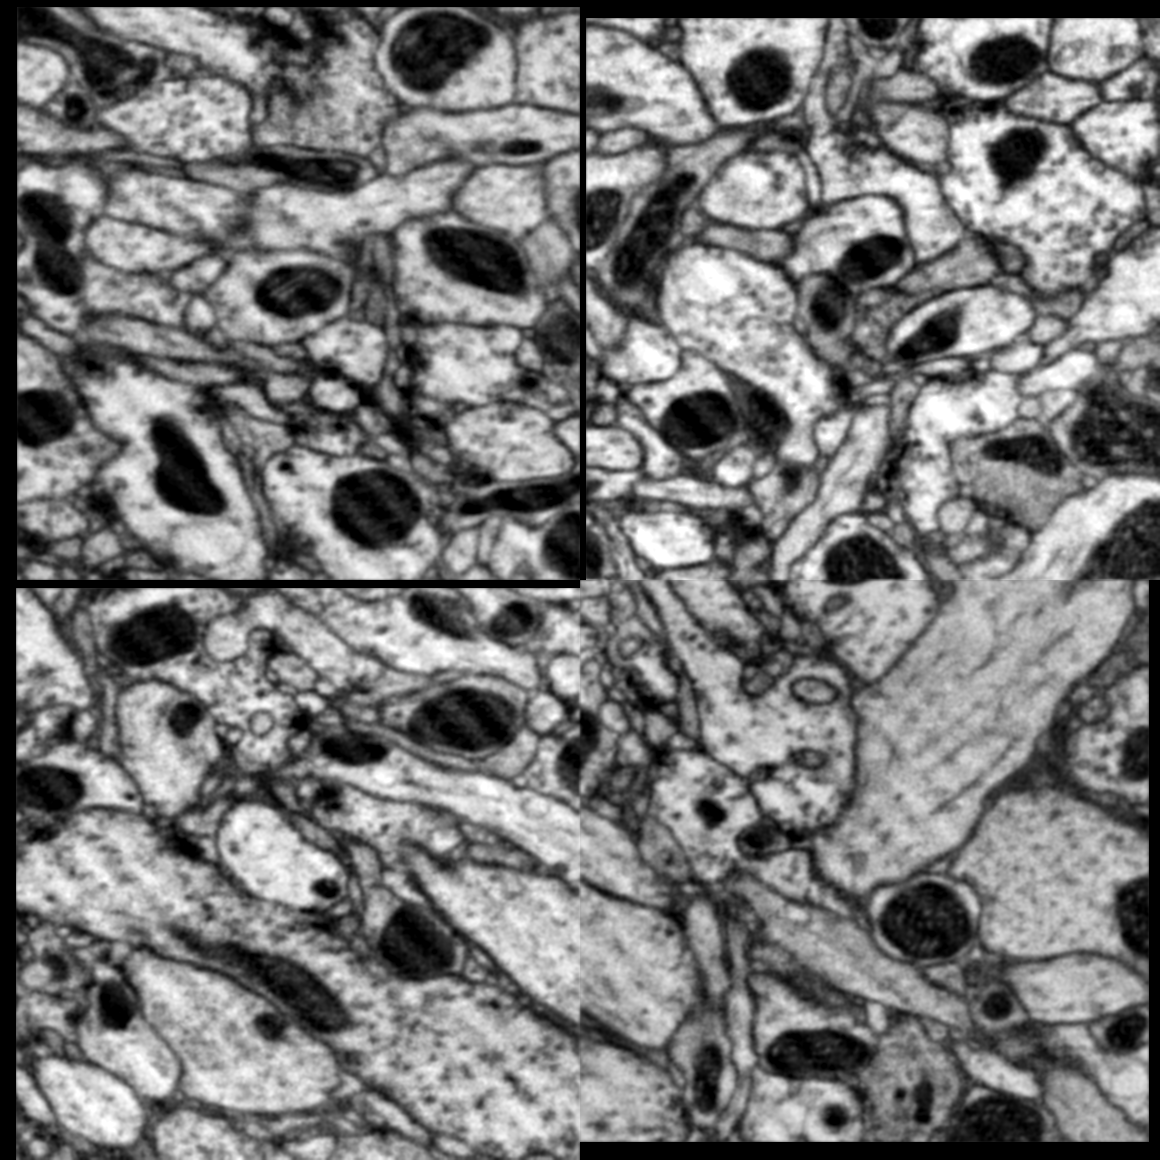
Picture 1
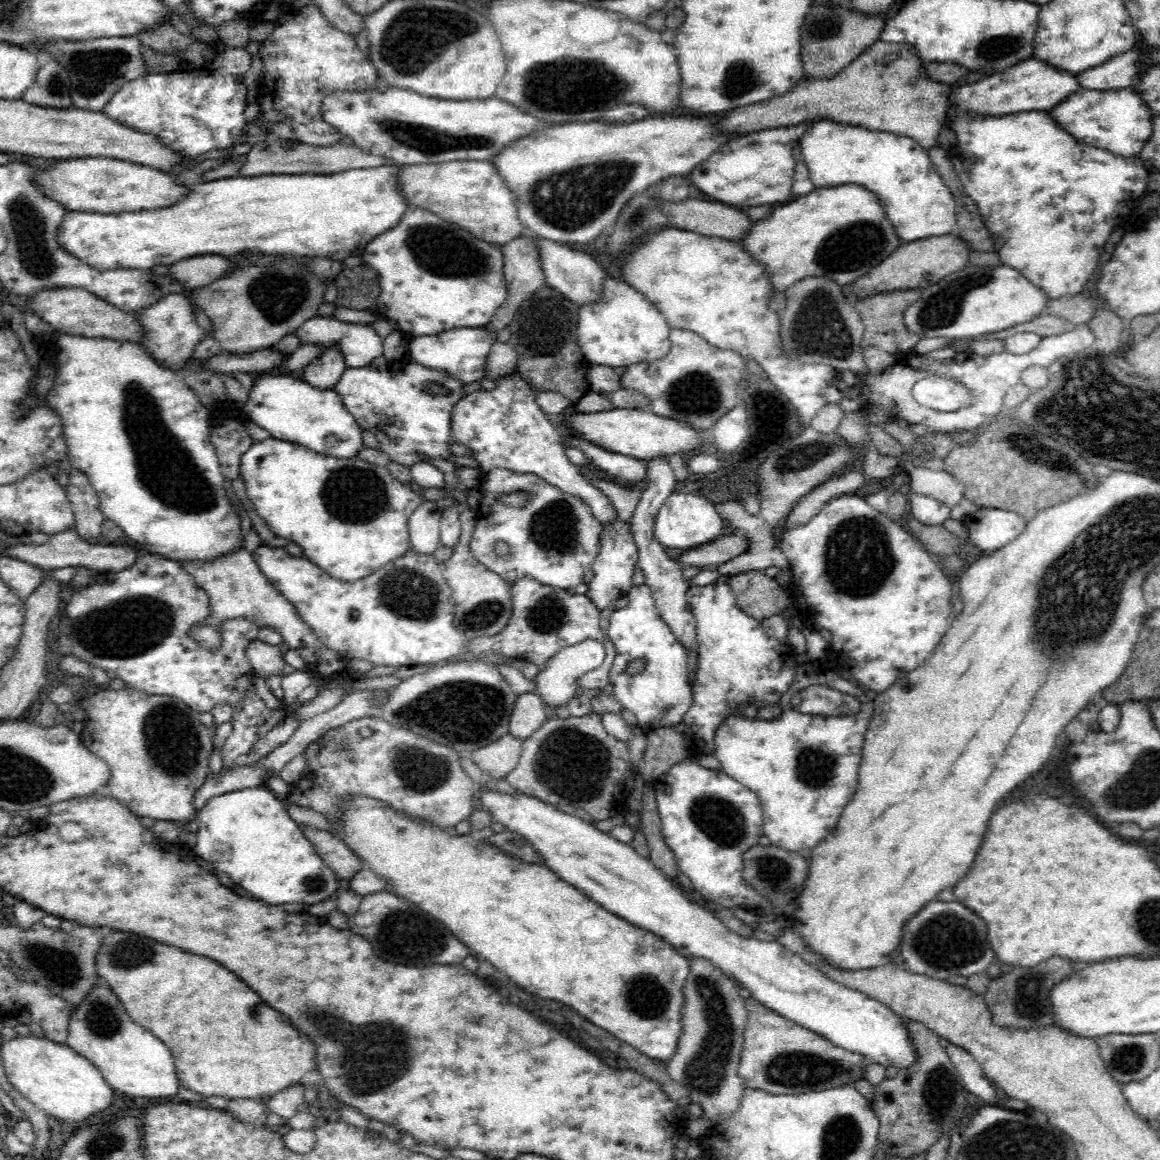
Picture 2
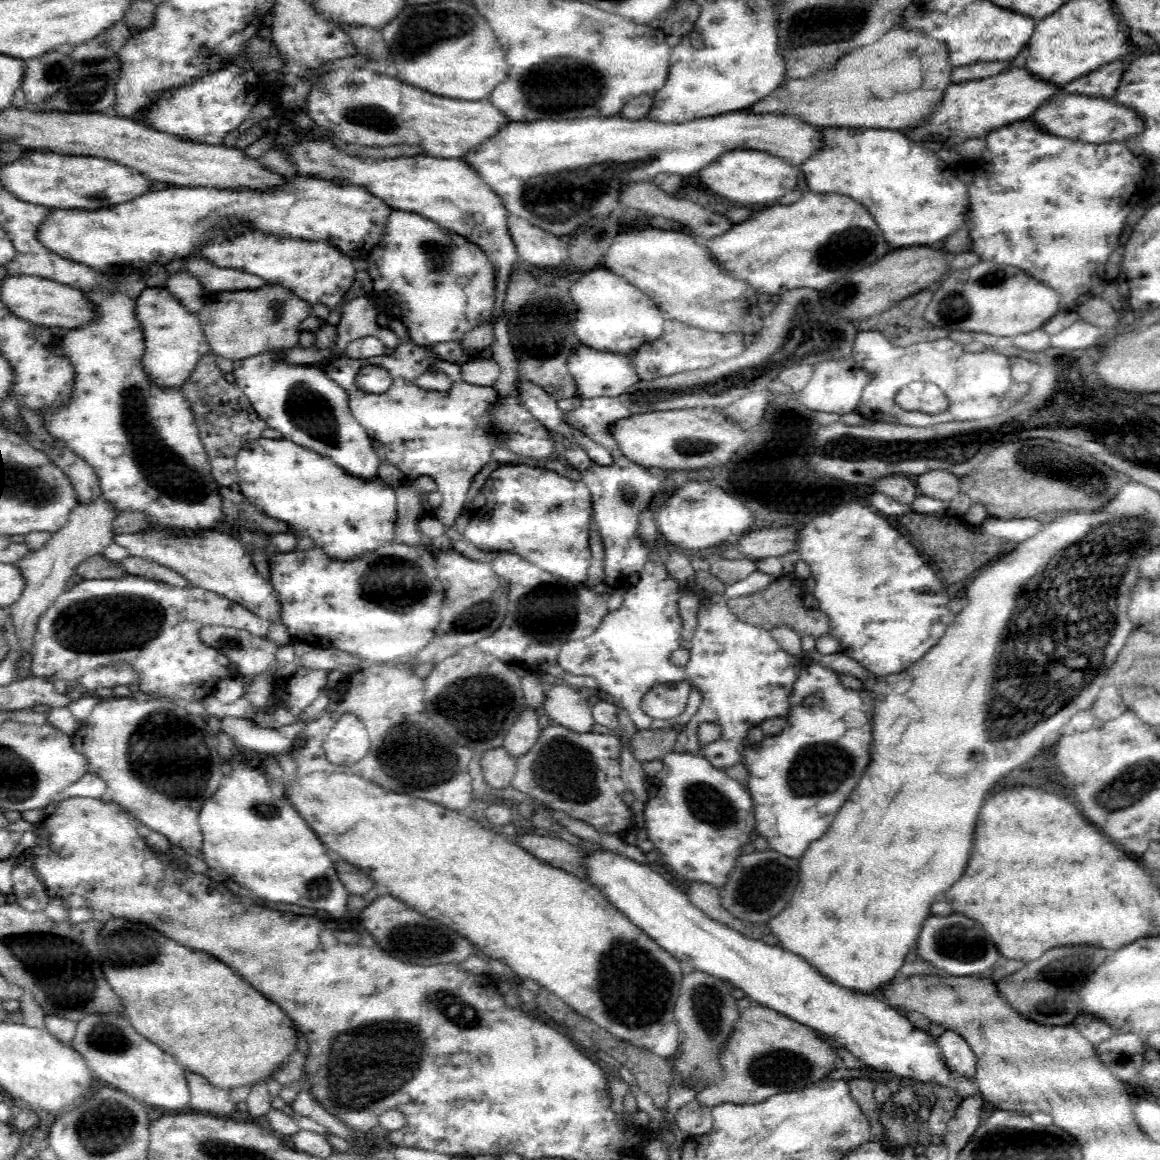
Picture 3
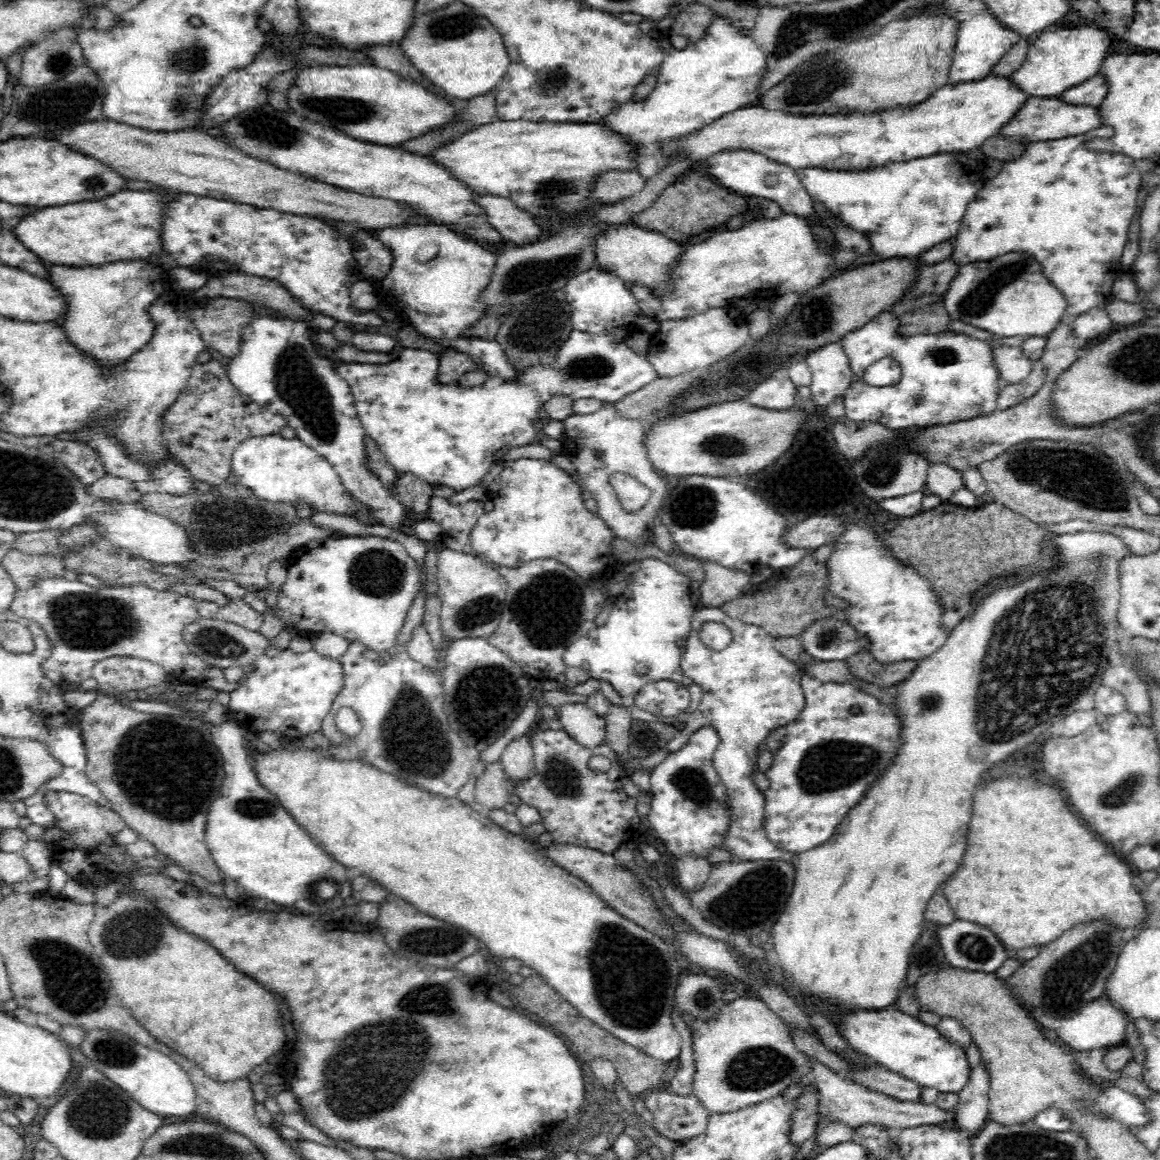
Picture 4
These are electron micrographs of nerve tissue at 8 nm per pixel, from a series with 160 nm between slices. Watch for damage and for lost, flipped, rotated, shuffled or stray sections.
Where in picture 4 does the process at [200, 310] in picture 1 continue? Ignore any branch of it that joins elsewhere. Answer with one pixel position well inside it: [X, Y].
[55, 389]

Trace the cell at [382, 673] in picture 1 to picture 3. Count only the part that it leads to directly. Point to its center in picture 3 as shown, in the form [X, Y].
[214, 562]

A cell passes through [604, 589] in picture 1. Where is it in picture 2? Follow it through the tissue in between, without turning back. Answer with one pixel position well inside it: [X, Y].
[618, 556]

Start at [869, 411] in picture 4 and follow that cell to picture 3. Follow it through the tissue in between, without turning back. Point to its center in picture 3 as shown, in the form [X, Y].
[974, 383]

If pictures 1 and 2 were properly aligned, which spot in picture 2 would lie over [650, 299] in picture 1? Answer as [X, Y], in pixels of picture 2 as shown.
[644, 281]

